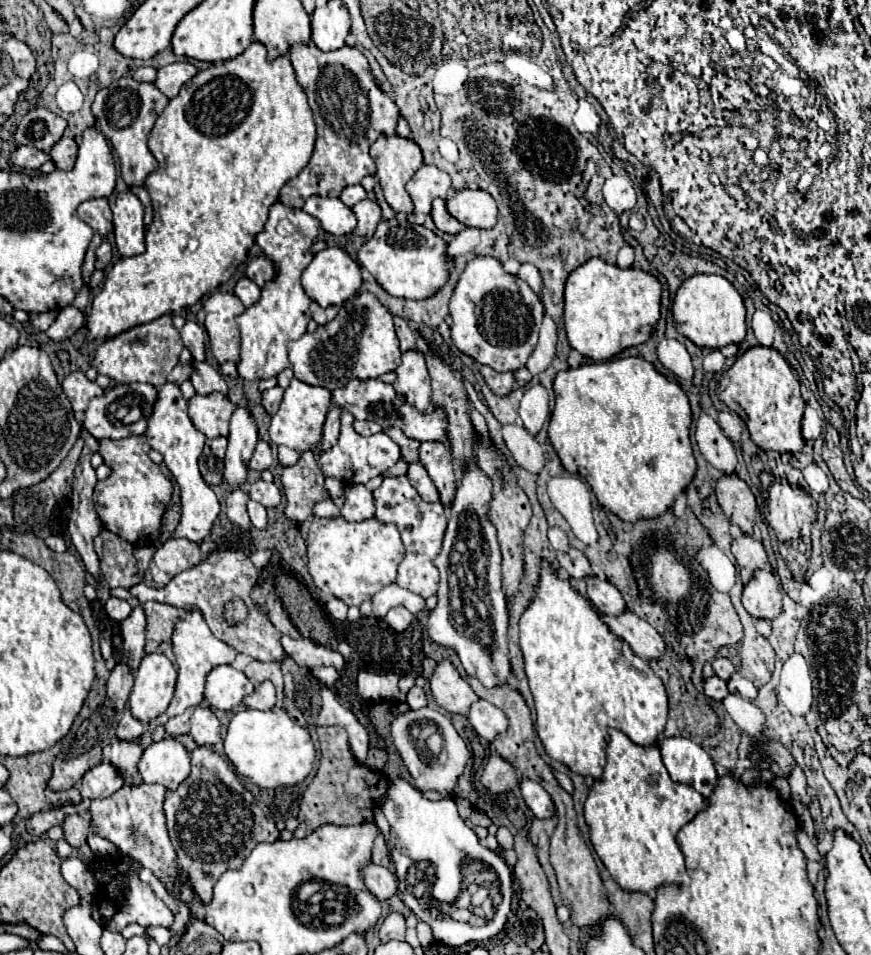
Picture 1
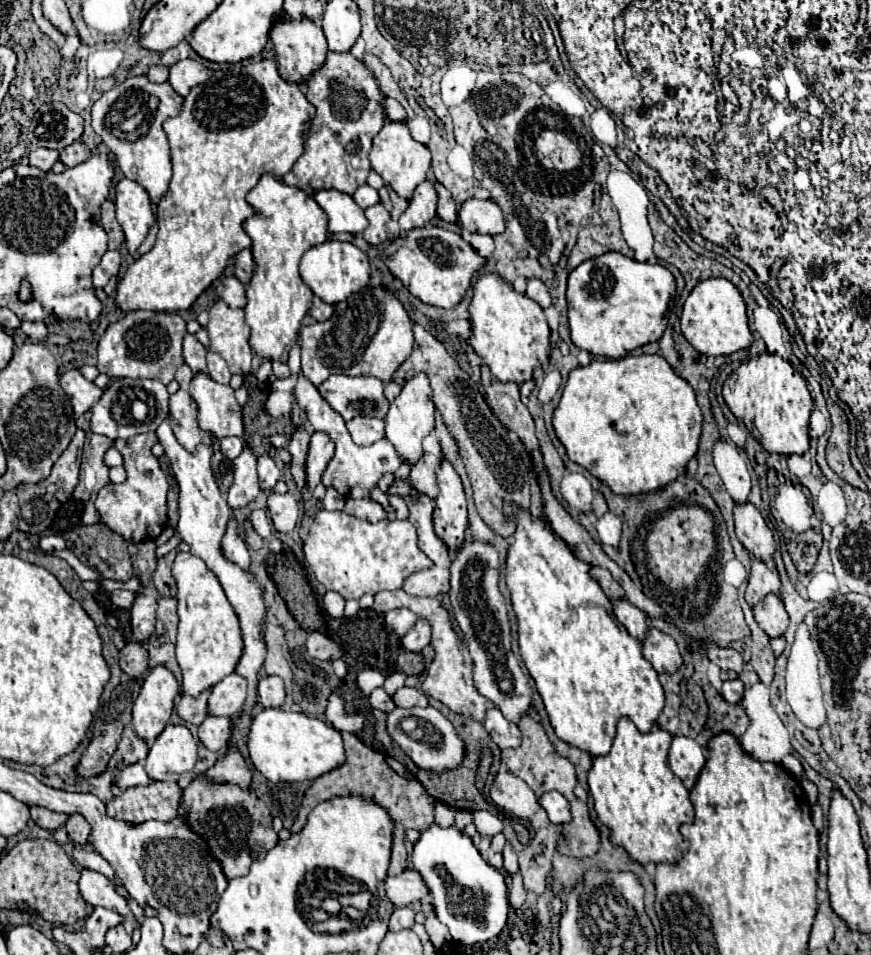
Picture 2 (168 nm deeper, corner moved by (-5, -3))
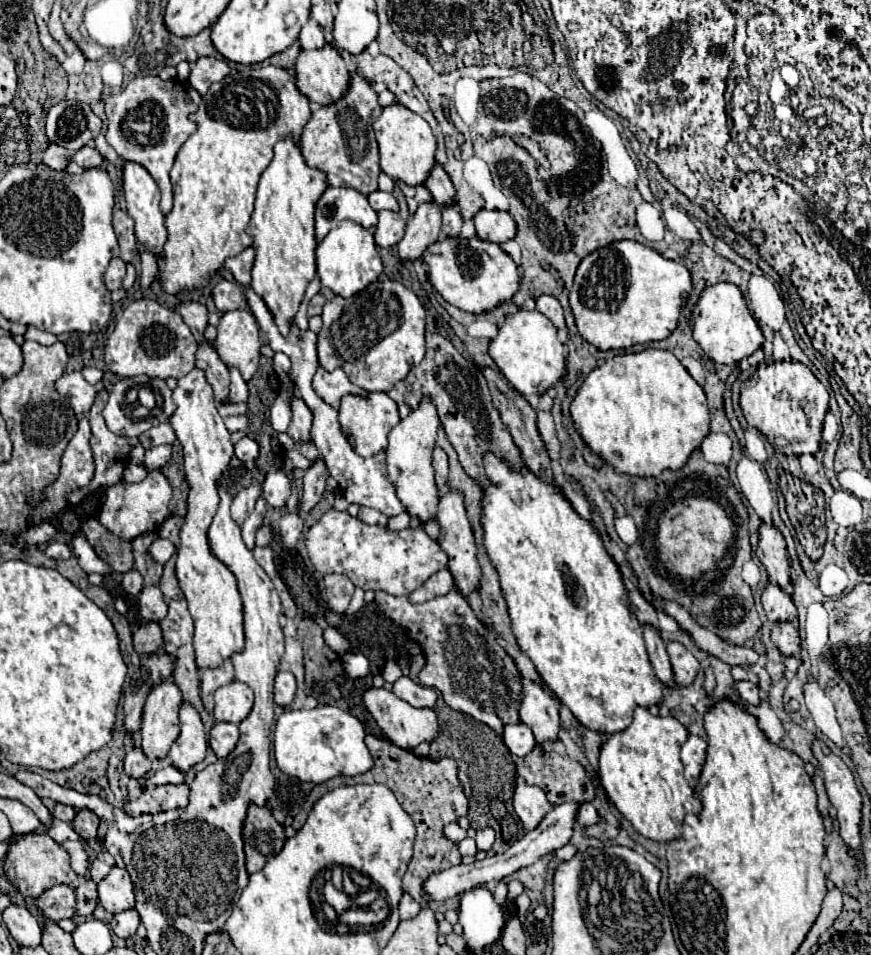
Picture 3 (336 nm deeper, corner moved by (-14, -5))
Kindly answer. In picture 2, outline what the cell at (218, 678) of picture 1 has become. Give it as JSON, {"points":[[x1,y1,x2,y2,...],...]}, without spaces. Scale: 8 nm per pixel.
{"points":[[230,673,212,687,208,711,212,715,234,717,242,711,244,701,246,701,246,679,242,679,238,673]]}

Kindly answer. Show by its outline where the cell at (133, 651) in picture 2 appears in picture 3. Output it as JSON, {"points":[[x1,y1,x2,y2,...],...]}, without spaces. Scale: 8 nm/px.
{"points":[[155,621,143,623,143,625,133,633,133,645,135,645,135,651,141,653,141,655,159,651,159,647,163,645,163,635,161,635,159,623,155,623]]}

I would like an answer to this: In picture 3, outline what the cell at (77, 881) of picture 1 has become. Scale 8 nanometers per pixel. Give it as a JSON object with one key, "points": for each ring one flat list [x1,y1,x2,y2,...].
{"points":[[113,865,109,875,99,883,99,901,109,913,119,913,123,909,135,907,133,883,125,869]]}

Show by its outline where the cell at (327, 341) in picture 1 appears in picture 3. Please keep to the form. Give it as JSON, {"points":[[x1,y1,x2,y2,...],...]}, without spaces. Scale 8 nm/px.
{"points":[[375,281,357,295,345,299,341,295,335,295,323,305,323,329,319,333,317,351,319,351,319,363,325,369,343,367,347,377,361,389,373,393,373,391,391,391,395,383,403,381,409,371,421,363,425,355,425,309,417,295,409,291,399,281]]}

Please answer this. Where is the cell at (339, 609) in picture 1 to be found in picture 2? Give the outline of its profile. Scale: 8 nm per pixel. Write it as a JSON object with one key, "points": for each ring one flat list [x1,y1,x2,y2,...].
{"points":[[328,591,326,595,324,595,324,599,322,599,322,603,324,603,324,609,326,609,326,613,330,615,330,617,334,617,334,619,342,619,344,617,344,597,342,595,338,595,338,593,334,593,334,591]]}

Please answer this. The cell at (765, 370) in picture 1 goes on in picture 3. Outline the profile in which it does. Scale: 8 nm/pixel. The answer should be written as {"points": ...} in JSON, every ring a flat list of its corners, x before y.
{"points":[[775,361,759,369,741,387,741,409,747,423,759,429,781,455,815,455,821,445,821,427,829,411,829,391,799,361]]}

